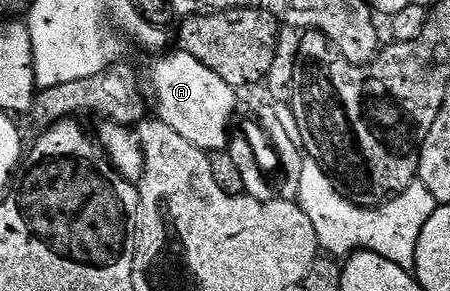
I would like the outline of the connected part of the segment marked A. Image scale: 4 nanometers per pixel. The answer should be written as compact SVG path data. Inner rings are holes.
M176 49L165 59L156 59L148 71L148 83L156 98L159 122L170 125L178 137L186 137L190 145L206 152L223 151L230 138L228 126L236 111L237 88L232 87L214 69L206 69L198 57Z

